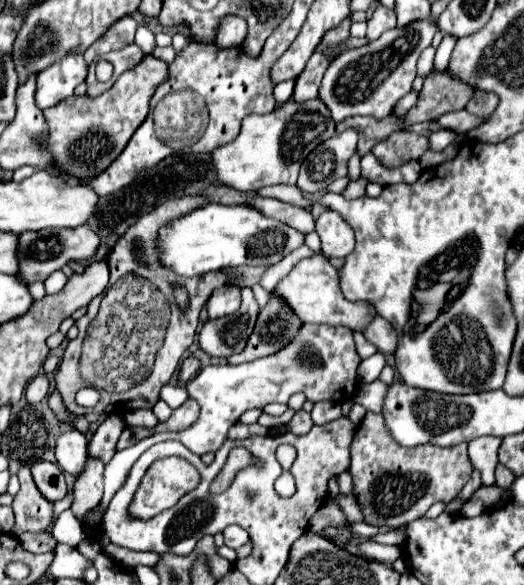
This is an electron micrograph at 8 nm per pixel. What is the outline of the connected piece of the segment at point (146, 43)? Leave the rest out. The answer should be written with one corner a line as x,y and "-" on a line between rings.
139,26
137,28
134,43
143,50
143,54
151,54
155,50
155,36
145,26

